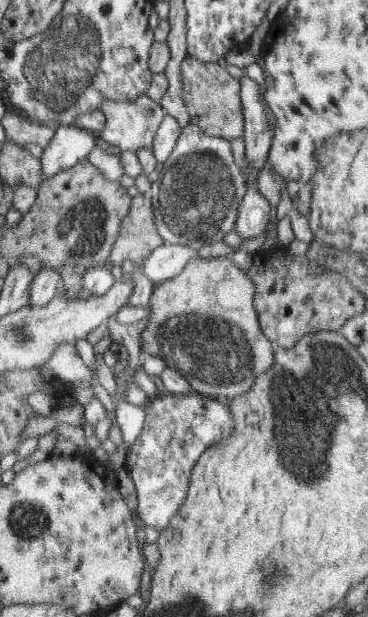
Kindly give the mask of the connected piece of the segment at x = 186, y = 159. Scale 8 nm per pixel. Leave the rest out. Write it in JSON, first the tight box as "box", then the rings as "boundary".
{"box":[148,118,246,250],"boundary":[[[189,118],[168,160],[156,169],[158,180],[152,183],[148,196],[155,214],[156,230],[165,245],[180,244],[199,250],[203,244],[224,240],[226,234],[235,229],[246,185],[234,163],[229,140],[207,135]]]}

